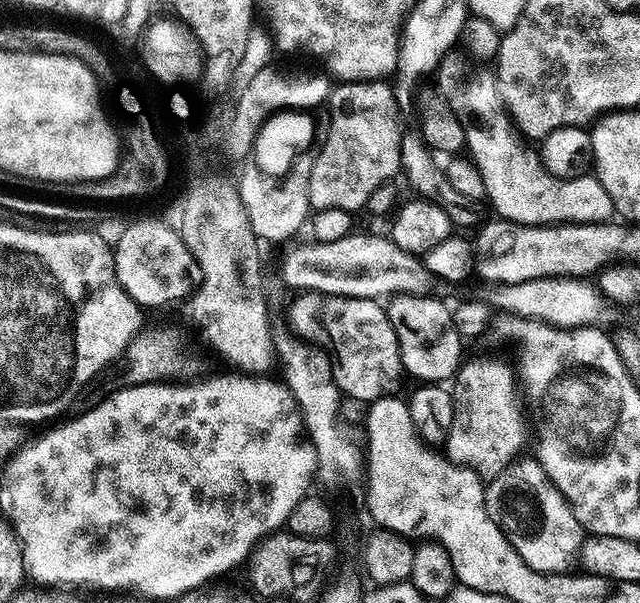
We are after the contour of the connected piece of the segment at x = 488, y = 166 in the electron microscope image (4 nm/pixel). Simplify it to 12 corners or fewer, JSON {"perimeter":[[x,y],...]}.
{"perimeter":[[489,68],[444,99],[497,218],[595,225],[596,176],[563,181],[516,132]]}

